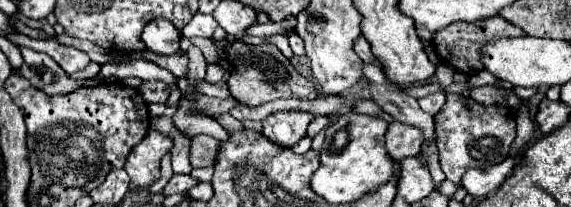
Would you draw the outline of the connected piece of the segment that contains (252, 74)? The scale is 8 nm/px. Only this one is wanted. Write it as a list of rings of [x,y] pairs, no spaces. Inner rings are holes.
[[[233,43],[223,53],[231,53],[231,61],[239,65],[239,73],[231,73],[227,79],[231,97],[235,97],[241,105],[247,107],[259,107],[263,103],[281,99],[281,97],[299,97],[299,99],[315,99],[317,87],[313,81],[299,75],[289,59],[271,43],[259,43],[259,45],[247,45],[247,43]]]

